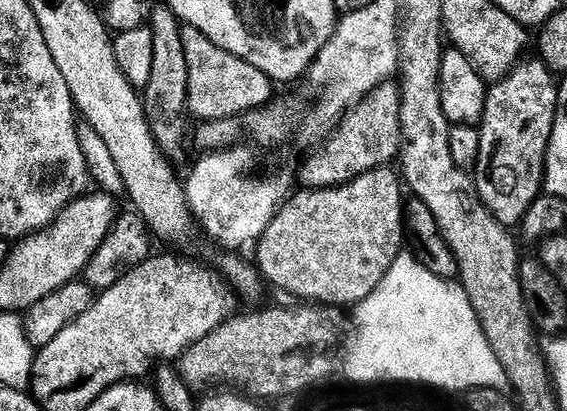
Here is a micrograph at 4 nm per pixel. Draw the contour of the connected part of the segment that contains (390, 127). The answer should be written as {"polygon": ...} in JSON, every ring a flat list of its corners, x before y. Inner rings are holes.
{"polygon":[[393,82,383,83,371,90,358,105,341,117,341,121,328,133,327,141,301,168,301,180,306,189,337,188,340,184,353,180,359,174,367,174,376,168,392,165,401,155,403,137,401,135,401,92,400,87]]}

